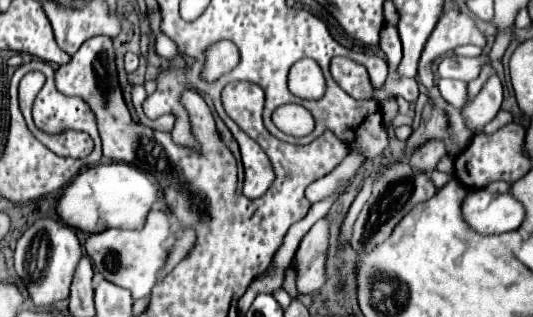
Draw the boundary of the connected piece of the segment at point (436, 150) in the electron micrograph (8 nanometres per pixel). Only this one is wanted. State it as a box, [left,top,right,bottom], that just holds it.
[409,140,445,174]

